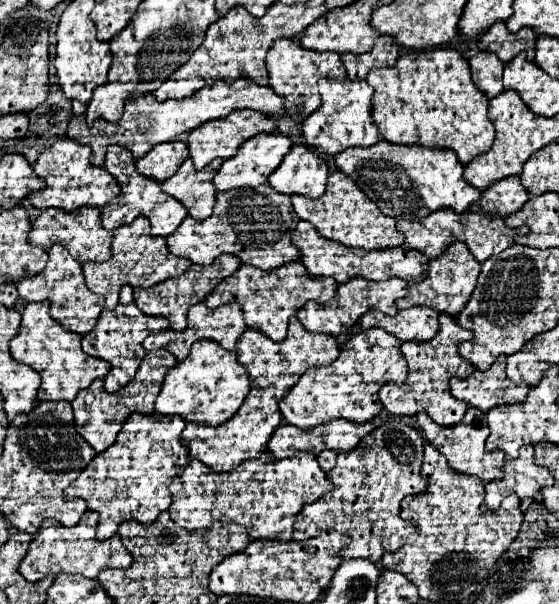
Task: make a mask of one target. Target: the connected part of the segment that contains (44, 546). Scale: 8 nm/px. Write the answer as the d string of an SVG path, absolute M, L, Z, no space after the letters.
M88 510L82 514L80 522L72 528L66 528L58 522L46 522L40 528L40 532L32 536L30 548L24 560L20 562L20 574L26 580L36 582L58 572L70 572L70 574L82 574L86 578L96 578L98 572L104 568L128 568L132 564L132 554L124 548L118 534L100 542L96 538L96 520L98 520L98 512Z

